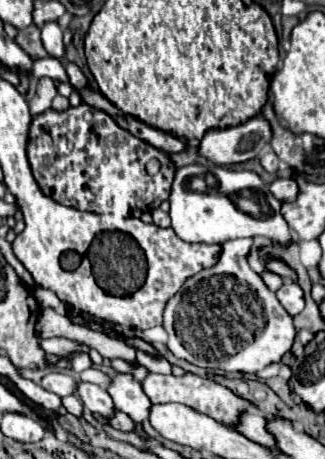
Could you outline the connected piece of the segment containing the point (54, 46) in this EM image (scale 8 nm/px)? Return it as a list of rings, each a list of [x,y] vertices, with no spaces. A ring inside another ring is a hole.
[[[48,22],[42,26],[42,42],[50,56],[54,56],[58,60],[64,58],[66,50],[64,50],[64,42],[62,42],[62,28],[58,26],[58,22]]]

